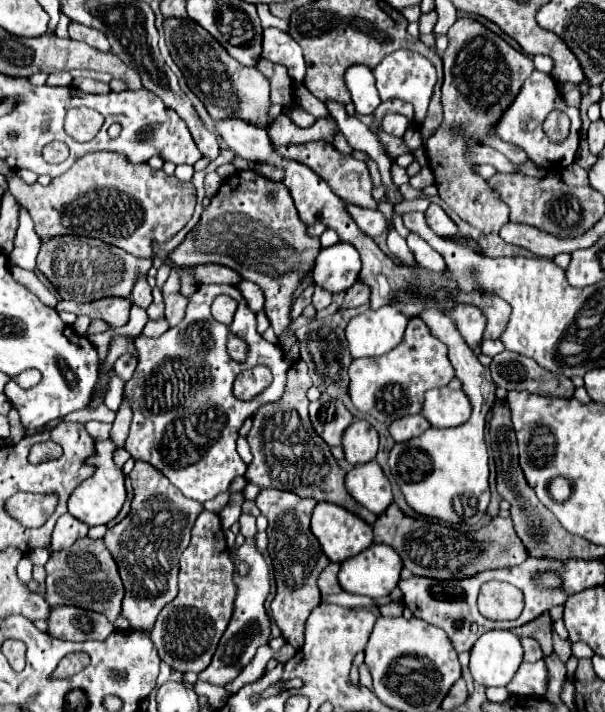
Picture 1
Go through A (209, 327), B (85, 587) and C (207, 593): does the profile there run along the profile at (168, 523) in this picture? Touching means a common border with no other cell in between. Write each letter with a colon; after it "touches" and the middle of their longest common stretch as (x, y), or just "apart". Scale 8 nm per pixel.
A: touches (170, 480)
B: touches (118, 573)
C: touches (178, 569)

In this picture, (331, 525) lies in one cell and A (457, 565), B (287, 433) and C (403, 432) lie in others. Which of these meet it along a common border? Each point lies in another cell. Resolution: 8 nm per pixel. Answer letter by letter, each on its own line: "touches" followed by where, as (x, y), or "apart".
A: touches (372, 534)
B: touches (348, 509)
C: apart

